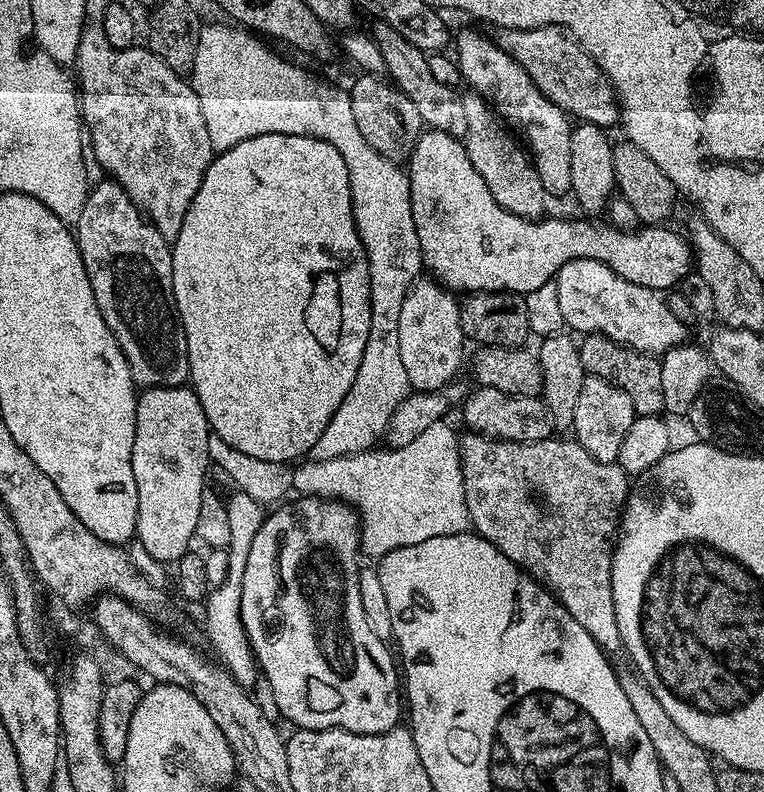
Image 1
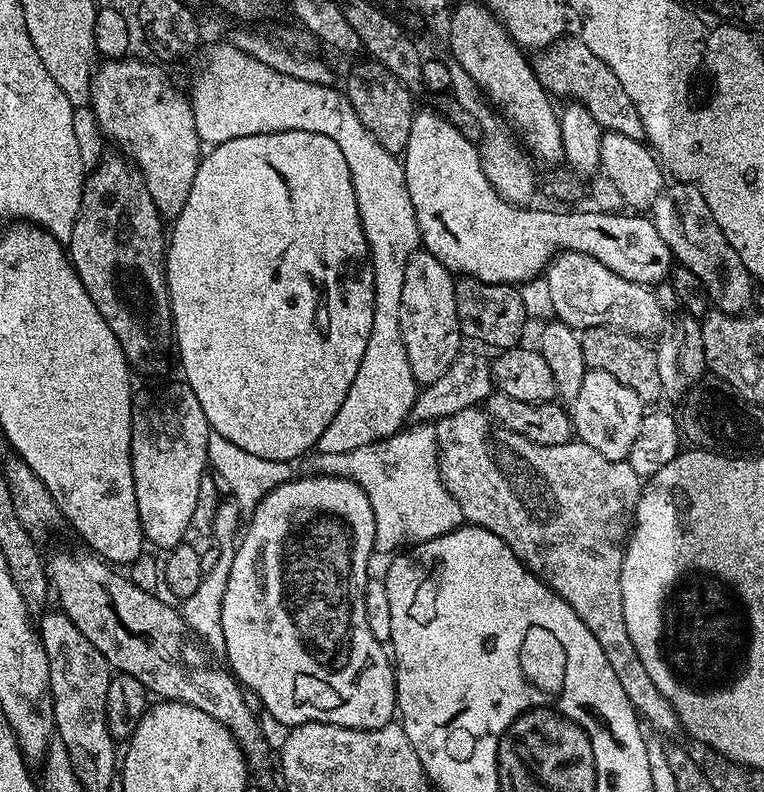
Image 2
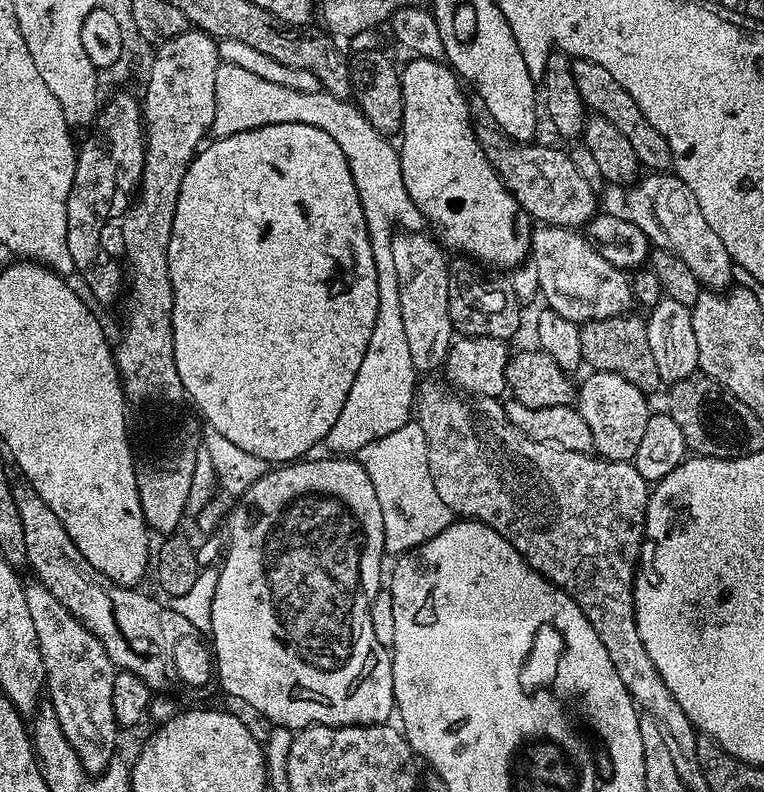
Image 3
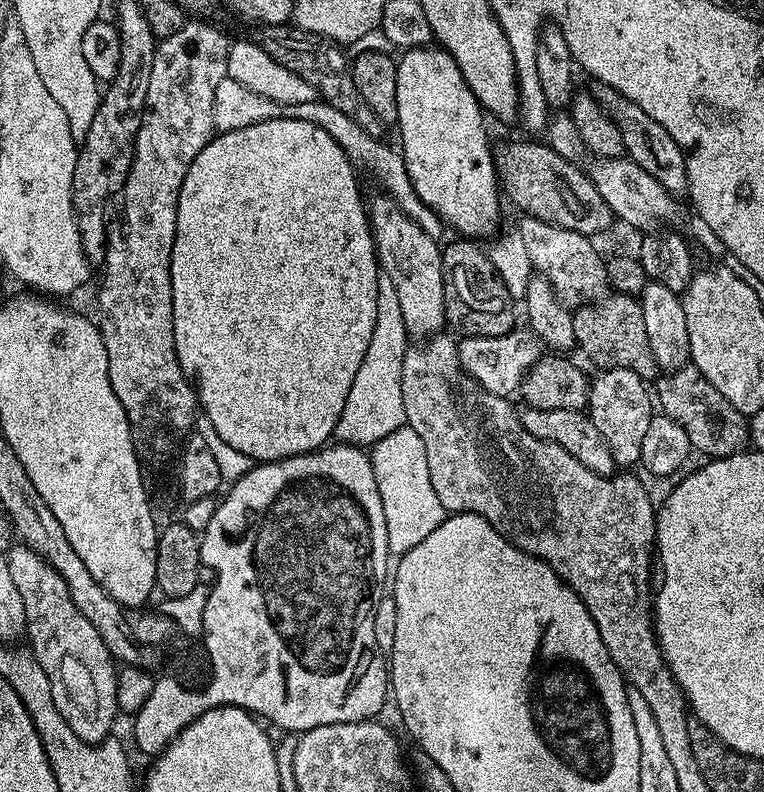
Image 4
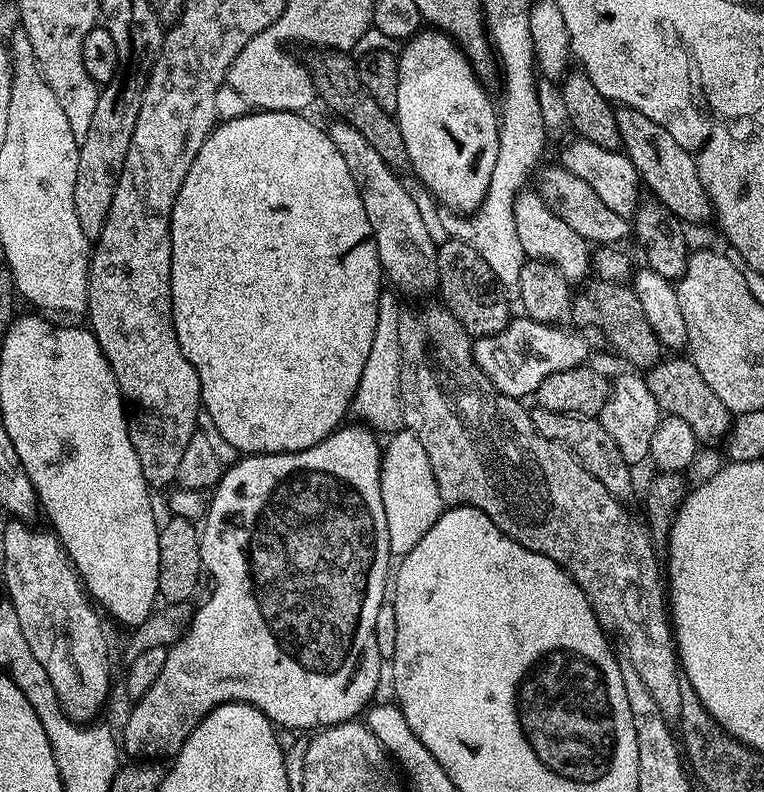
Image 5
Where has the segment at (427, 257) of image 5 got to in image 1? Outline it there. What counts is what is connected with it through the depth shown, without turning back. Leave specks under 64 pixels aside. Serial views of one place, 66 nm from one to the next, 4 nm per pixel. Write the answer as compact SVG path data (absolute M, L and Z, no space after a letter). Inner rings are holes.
M417 277L407 292L398 318L398 348L413 391L437 392L457 377L466 346L459 312L457 297L431 277Z

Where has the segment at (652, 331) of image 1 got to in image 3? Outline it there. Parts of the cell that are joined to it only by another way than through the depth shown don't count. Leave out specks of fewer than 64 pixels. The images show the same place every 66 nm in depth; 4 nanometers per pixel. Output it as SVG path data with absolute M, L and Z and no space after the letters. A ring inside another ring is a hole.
M555 226L537 227L532 234L530 264L538 274L539 295L542 300L544 296L544 304L549 309L557 311L563 318L573 320L576 325L582 325L587 320L623 316L631 309L628 307L634 304L631 279L621 269L606 262L606 258L602 258L602 254L592 245L592 241L581 235L579 231Z

